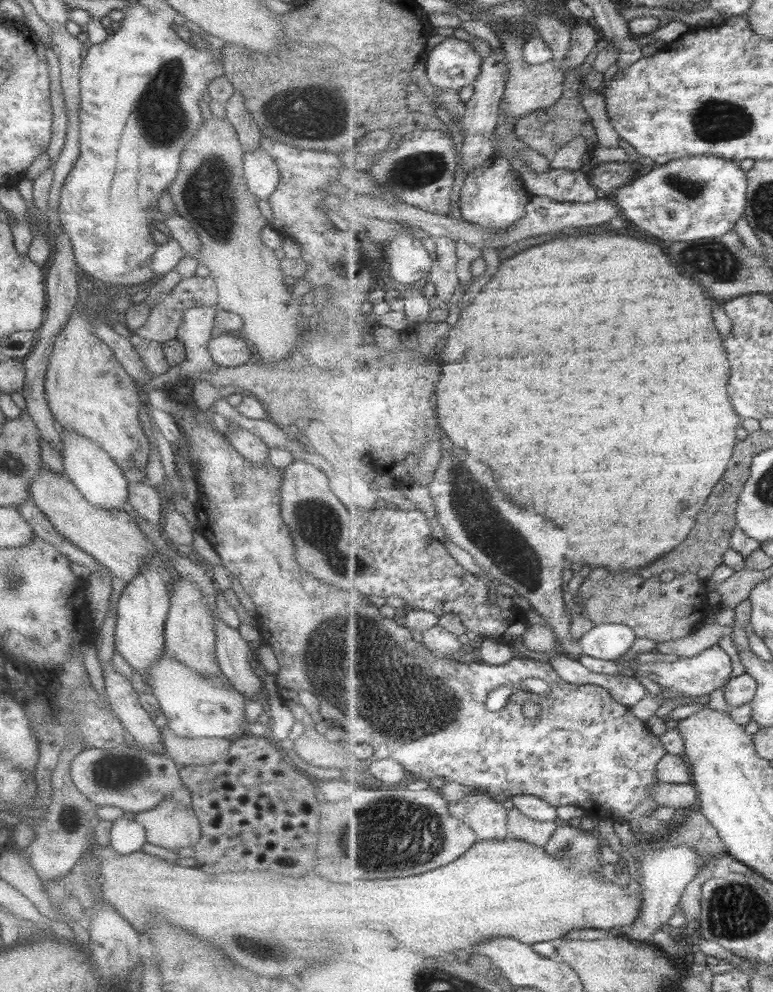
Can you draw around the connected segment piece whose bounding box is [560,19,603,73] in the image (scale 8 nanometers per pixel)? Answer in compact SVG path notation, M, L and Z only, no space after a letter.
M590 19L581 23L572 28L571 50L567 54L567 60L560 66L565 73L580 68L587 61L589 54L595 50L597 42L603 38L602 32L595 25L591 26Z

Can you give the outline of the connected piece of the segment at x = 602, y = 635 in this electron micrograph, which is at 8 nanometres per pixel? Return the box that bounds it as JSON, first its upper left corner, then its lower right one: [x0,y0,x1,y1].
[579,624,636,661]

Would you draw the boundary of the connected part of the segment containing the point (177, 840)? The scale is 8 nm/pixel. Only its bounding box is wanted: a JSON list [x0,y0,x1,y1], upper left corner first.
[134,798,199,851]

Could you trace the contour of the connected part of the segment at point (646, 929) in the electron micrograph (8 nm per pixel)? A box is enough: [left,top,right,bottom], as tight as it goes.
[612,821,699,944]

